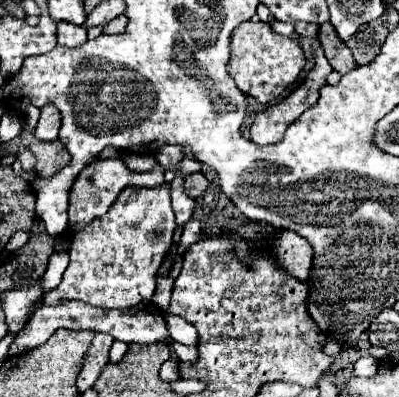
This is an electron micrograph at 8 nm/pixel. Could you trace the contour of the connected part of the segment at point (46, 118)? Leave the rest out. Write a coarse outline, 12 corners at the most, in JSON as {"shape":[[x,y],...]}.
{"shape":[[52,103],[40,109],[36,137],[52,141],[58,137],[60,111]]}

